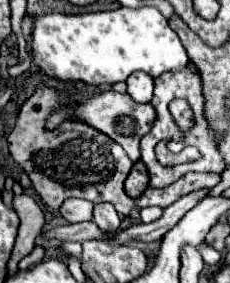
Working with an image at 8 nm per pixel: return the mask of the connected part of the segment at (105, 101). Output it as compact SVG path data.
M106 91L100 95L94 95L90 99L86 99L84 103L78 105L64 105L58 107L50 117L46 127L52 131L56 129L60 123L64 123L66 119L78 119L82 123L88 123L90 127L96 127L96 131L102 131L104 135L108 135L112 141L120 143L124 147L124 151L128 153L128 157L132 161L140 159L140 139L152 129L152 123L156 121L156 111L150 103L140 105L136 103L128 93L116 93L116 91Z

